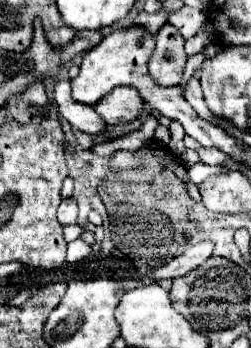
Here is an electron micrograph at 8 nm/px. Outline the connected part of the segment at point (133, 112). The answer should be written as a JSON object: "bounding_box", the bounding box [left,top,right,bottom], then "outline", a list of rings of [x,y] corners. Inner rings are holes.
{"bounding_box":[93,87,143,125],"outline":[[[115,87],[115,91],[107,93],[93,109],[107,125],[117,125],[137,119],[143,109],[143,99],[133,87]]]}

